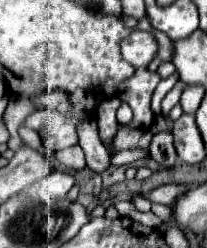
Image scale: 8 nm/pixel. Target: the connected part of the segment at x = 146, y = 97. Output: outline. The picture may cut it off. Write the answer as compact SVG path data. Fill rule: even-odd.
M136 70L134 76L126 78L118 86L118 98L122 102L126 102L134 112L134 118L128 124L130 128L148 130L154 124L154 114L150 110L150 98L152 98L152 92L158 86L158 82L160 82L158 72Z

